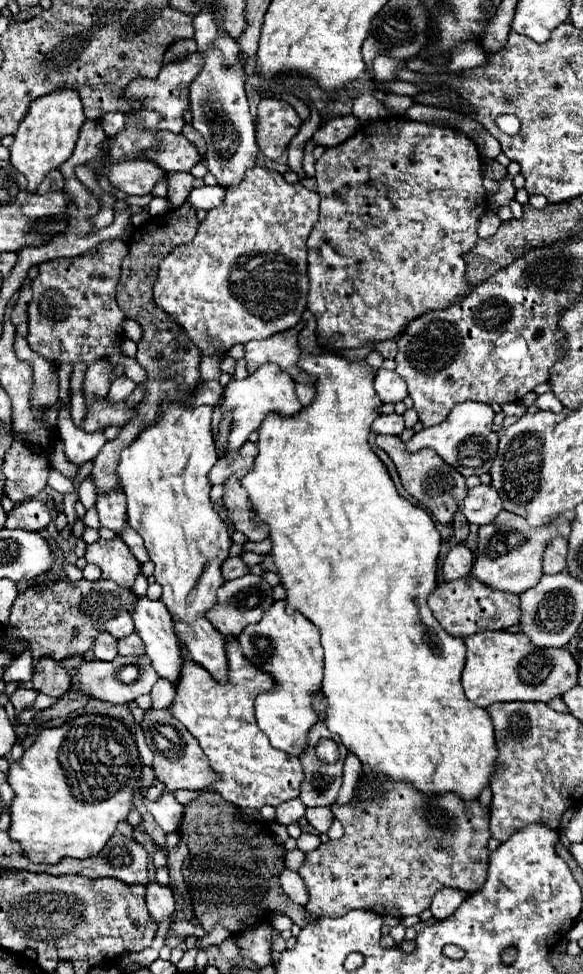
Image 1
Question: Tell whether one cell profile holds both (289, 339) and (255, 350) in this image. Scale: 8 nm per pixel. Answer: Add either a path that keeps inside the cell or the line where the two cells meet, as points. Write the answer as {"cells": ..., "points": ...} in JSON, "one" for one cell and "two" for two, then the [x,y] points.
{"cells":"one","points":[[274,349]]}

